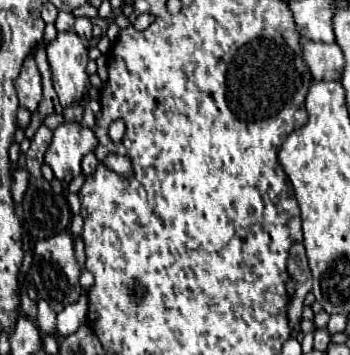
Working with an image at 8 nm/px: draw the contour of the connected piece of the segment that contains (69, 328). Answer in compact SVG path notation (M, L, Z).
M81 293L81 297L67 305L59 315L57 315L57 331L61 337L75 333L85 321L87 321L88 297Z

